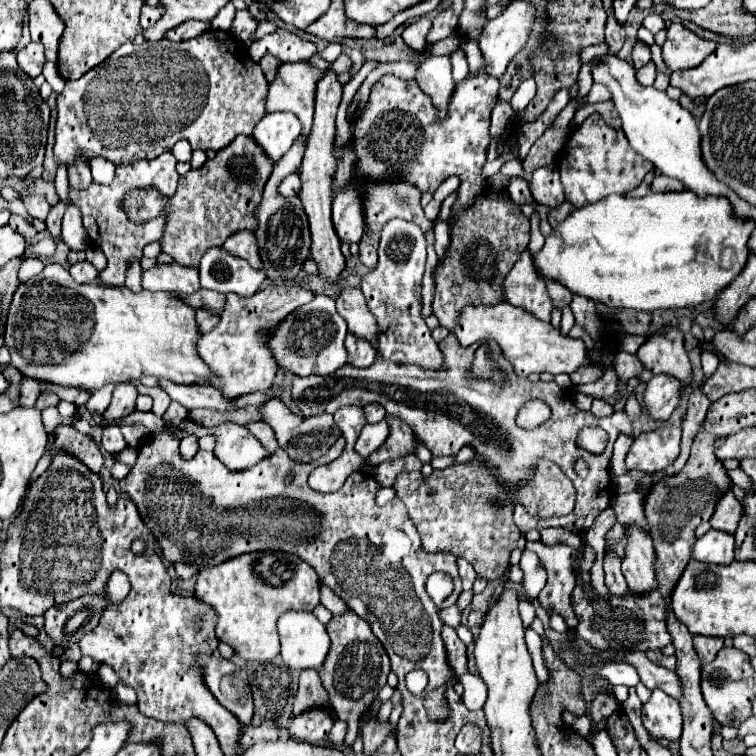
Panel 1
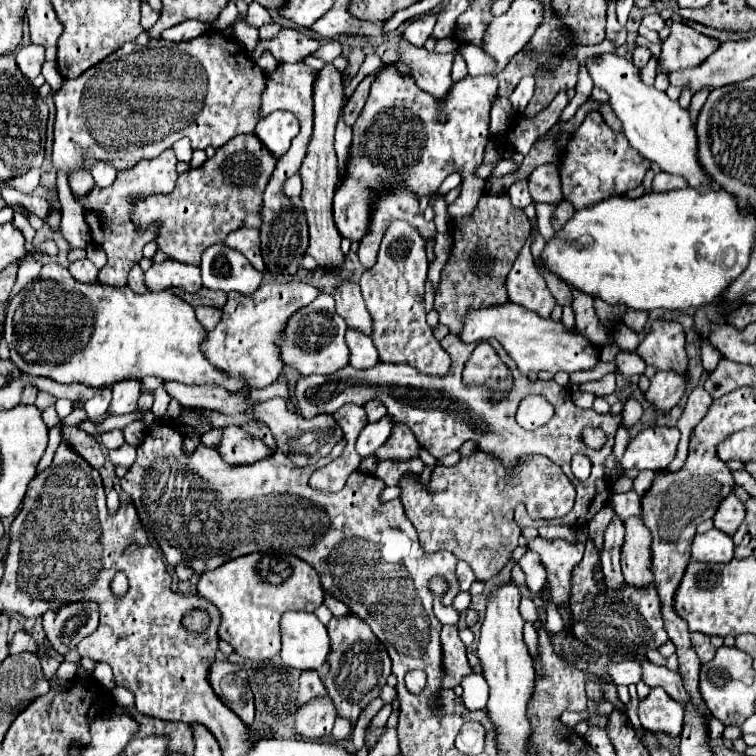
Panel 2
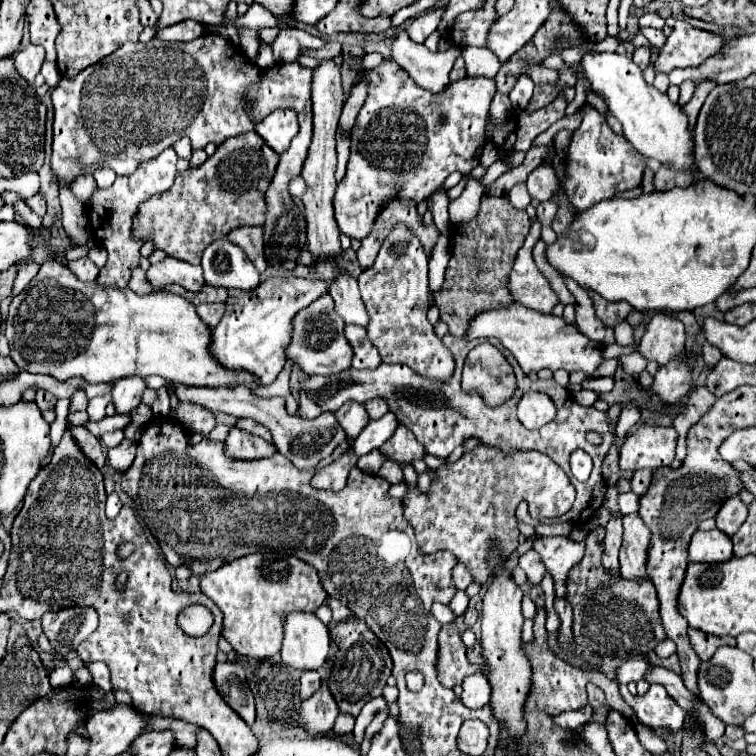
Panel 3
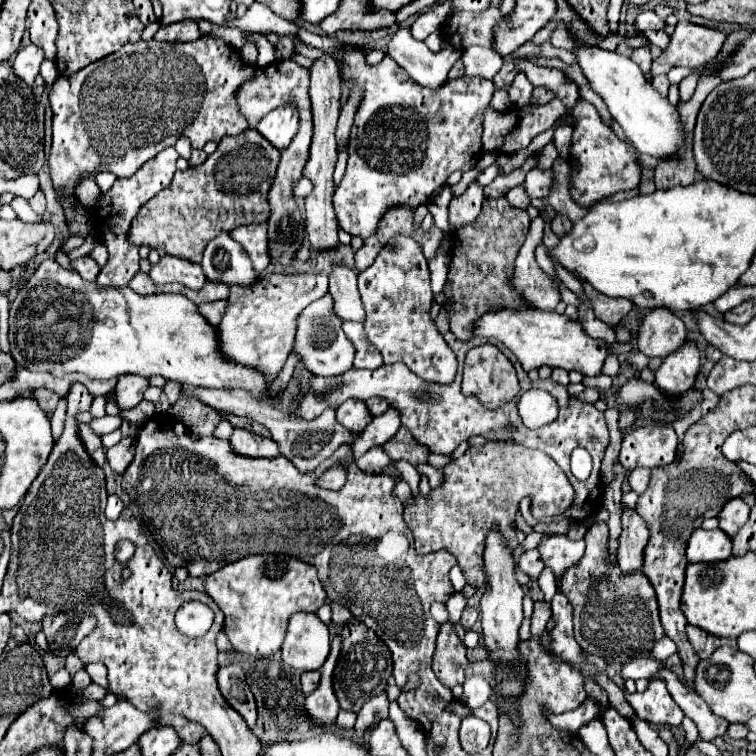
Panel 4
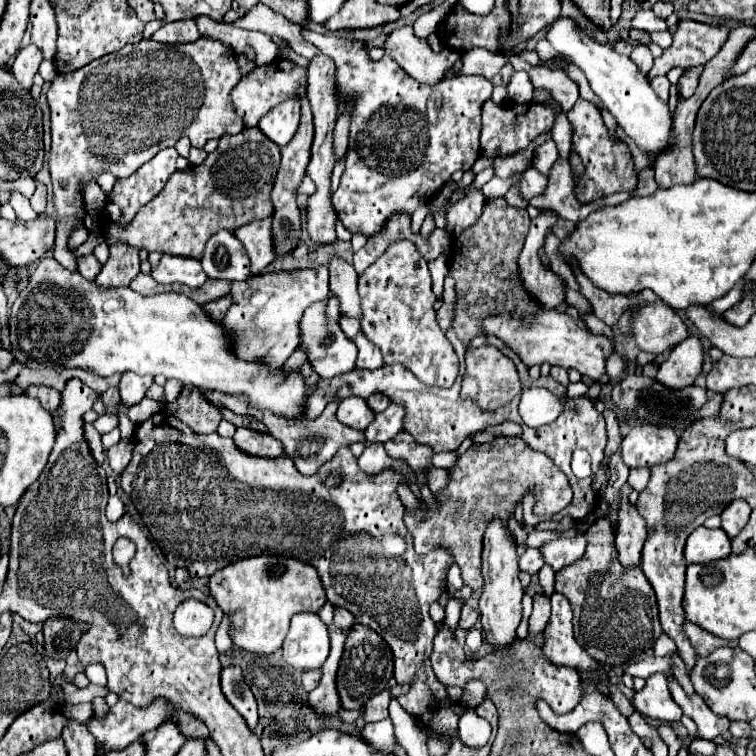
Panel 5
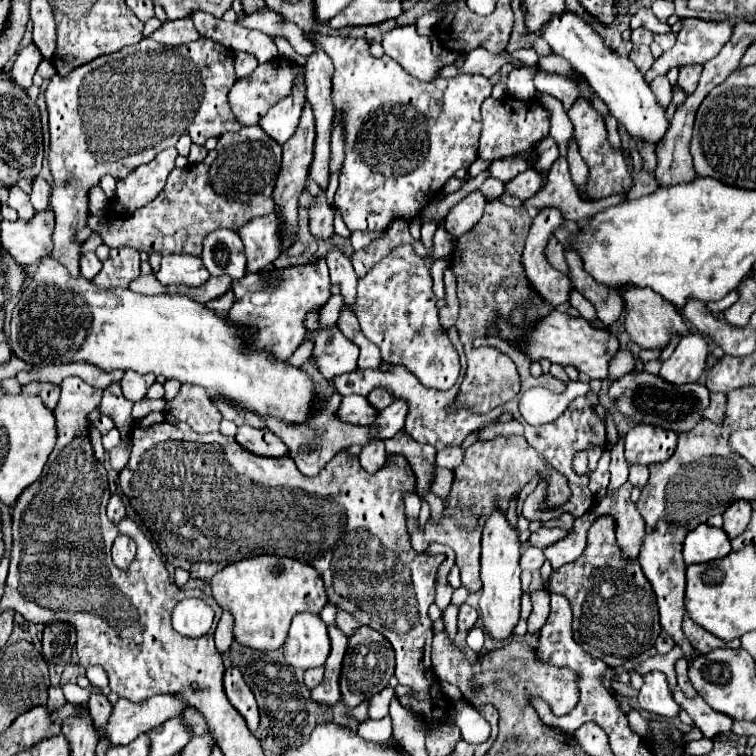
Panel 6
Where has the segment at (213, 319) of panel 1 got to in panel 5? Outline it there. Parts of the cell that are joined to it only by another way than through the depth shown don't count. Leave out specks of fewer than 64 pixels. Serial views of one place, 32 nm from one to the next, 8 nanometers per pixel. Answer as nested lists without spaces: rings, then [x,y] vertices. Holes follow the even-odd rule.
[[[228,294],[228,296],[220,298],[220,300],[214,300],[214,302],[204,304],[204,310],[206,310],[210,316],[214,316],[214,320],[222,320],[222,316],[228,312],[230,304],[232,304],[232,296]]]

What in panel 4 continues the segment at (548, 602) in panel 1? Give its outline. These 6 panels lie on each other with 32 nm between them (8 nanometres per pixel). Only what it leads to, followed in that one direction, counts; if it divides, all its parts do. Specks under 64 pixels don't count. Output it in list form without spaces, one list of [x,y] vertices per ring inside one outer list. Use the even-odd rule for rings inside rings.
[[[552,536],[540,542],[538,552],[542,554],[544,564],[552,568],[558,578],[564,568],[570,568],[572,564],[576,564],[576,560],[580,560],[580,556],[584,556],[584,538],[570,540],[566,536]]]

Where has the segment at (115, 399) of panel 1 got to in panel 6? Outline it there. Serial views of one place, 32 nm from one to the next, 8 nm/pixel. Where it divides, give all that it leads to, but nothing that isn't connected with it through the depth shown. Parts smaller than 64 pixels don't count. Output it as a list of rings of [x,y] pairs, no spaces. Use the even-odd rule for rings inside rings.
[[[126,370],[124,378],[122,378],[122,392],[128,400],[138,402],[146,396],[146,390],[152,386],[154,380],[156,380],[154,374],[138,374],[138,372]]]

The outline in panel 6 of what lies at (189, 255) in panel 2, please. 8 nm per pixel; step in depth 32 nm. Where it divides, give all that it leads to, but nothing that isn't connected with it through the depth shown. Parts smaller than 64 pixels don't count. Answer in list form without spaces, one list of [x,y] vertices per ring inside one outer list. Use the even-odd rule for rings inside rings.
[[[256,124],[256,126],[242,126],[238,132],[226,132],[220,136],[218,146],[208,152],[208,156],[200,164],[190,164],[184,170],[174,170],[174,180],[170,184],[170,178],[162,192],[152,200],[152,204],[146,204],[144,208],[136,210],[132,218],[126,220],[108,220],[97,216],[88,217],[87,226],[102,236],[104,244],[110,248],[136,248],[138,252],[148,252],[148,254],[172,254],[172,252],[184,252],[184,254],[194,254],[200,256],[202,240],[208,232],[216,228],[232,228],[240,230],[248,220],[264,216],[268,212],[274,212],[274,184],[276,176],[280,172],[280,160],[282,160],[282,146],[266,136],[266,132]]]

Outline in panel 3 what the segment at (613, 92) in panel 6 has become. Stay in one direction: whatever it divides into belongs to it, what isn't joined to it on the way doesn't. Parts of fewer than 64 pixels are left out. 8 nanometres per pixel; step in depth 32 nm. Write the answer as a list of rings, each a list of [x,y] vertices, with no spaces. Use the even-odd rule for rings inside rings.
[[[586,52],[582,56],[580,66],[582,66],[586,78],[590,80],[592,90],[594,92],[600,92],[604,96],[610,114],[622,124],[624,136],[628,138],[628,142],[642,156],[656,158],[658,162],[662,162],[662,164],[666,164],[666,166],[670,166],[674,170],[694,170],[694,174],[696,174],[698,170],[694,168],[694,160],[692,160],[692,146],[694,146],[692,144],[692,134],[688,130],[688,120],[682,114],[680,106],[678,104],[672,104],[666,94],[662,94],[654,86],[646,84],[644,82],[644,76],[642,76],[642,70],[628,56],[608,56],[608,54],[616,54],[616,52]]]

